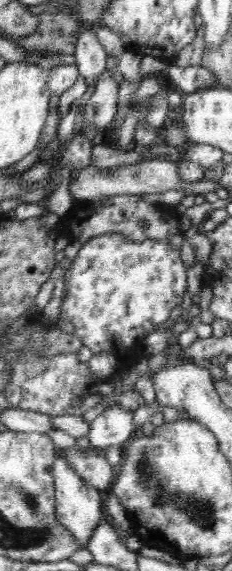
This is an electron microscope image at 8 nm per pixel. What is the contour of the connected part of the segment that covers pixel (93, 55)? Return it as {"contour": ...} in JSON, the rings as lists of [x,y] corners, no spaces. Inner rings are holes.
{"contour":[[[83,29],[72,54],[78,73],[85,77],[87,86],[96,84],[99,76],[106,70],[108,54],[103,49],[96,36],[96,30]]]}

